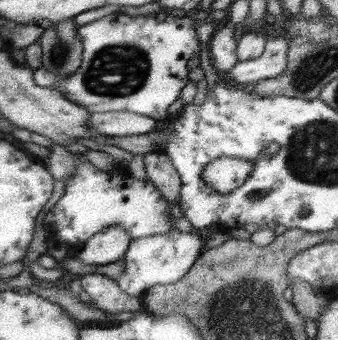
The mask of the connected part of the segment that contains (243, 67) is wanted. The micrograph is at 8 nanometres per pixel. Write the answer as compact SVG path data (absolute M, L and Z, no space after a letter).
M283 35L267 37L263 54L257 59L240 61L224 75L231 84L248 87L263 79L277 79L287 68L288 40Z

